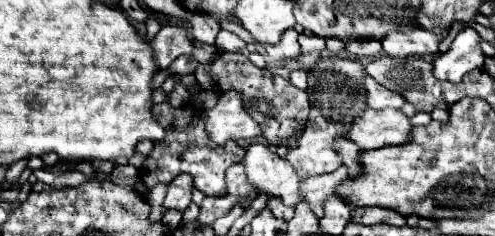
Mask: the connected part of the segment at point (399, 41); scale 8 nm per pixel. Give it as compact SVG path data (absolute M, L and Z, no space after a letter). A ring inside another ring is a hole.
M423 28L389 32L381 38L381 46L387 56L433 56L439 52L439 42L441 38Z

